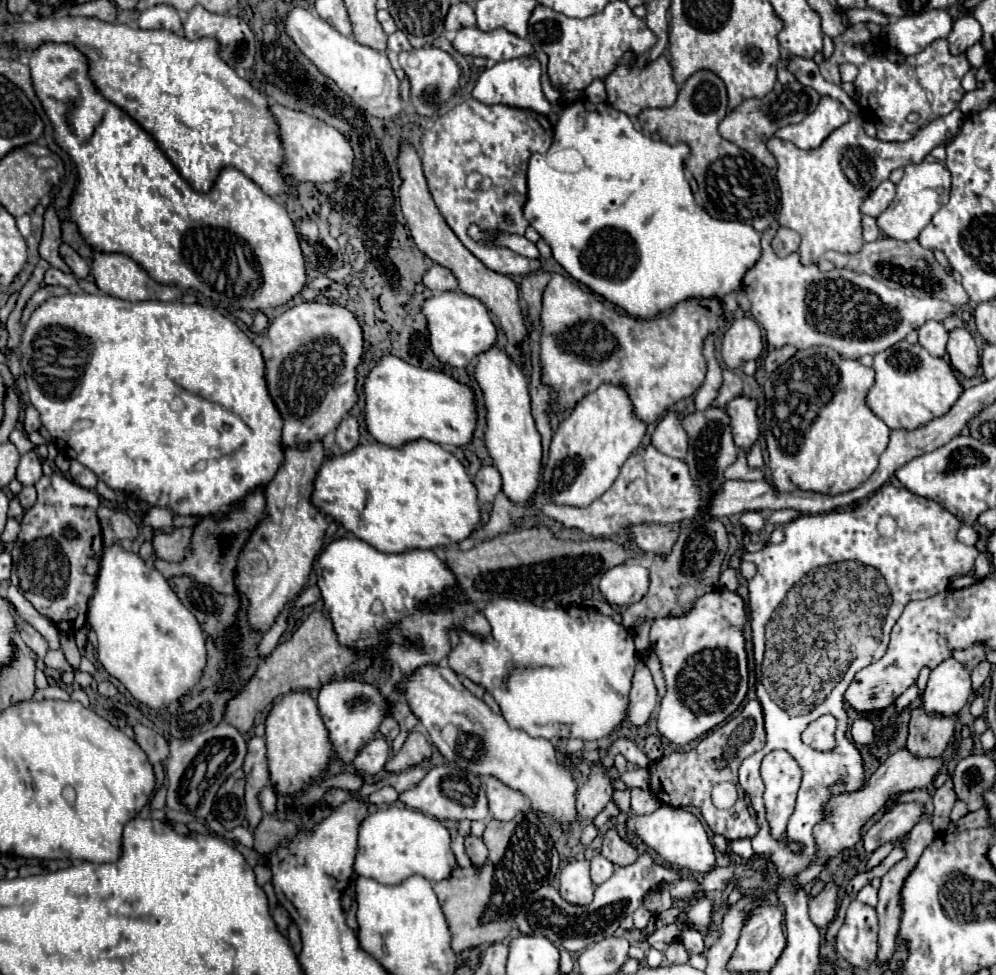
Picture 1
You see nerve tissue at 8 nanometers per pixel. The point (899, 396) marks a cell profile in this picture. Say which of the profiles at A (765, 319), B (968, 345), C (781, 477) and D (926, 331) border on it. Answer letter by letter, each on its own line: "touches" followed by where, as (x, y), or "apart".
A: touches (889, 347)
B: touches (952, 367)
C: touches (867, 404)
D: touches (929, 352)

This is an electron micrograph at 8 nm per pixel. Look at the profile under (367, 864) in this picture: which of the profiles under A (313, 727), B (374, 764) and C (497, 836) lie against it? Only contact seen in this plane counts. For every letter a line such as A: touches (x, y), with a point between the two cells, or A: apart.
A: apart
B: apart
C: touches (445, 878)

